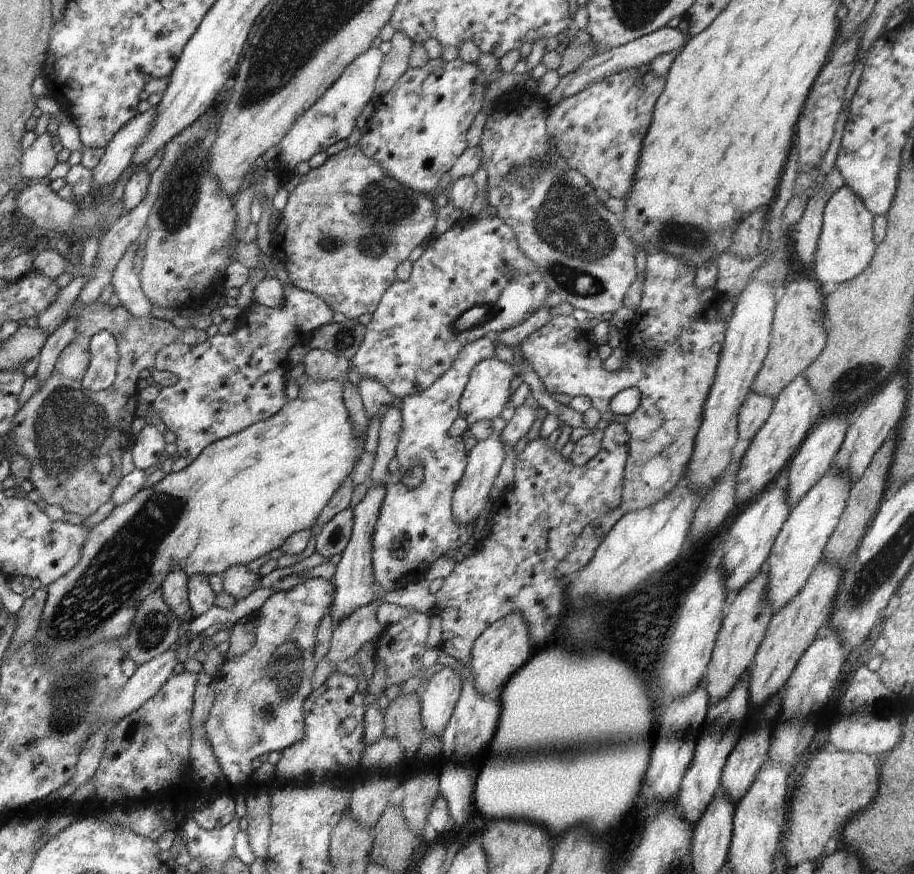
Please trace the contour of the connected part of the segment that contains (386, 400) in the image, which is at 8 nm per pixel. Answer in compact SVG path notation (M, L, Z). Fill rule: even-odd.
M372 378L361 379L357 387L359 388L365 413L370 420L376 418L382 422L386 412L394 404L397 404L394 396L378 380L372 380Z

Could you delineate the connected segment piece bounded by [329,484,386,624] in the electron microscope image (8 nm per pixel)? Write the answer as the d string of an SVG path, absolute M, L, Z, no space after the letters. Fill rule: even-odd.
M372 484L365 495L365 498L360 501L353 509L353 527L350 535L350 542L342 551L342 558L336 565L336 572L332 577L335 594L331 602L330 618L334 624L338 624L342 618L354 614L358 608L371 605L376 601L374 589L374 574L372 555L372 534L374 534L374 525L378 522L380 507L386 496L385 484Z

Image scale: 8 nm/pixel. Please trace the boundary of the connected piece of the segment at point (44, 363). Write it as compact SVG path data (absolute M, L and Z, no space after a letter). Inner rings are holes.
M69 317L46 338L42 350L39 350L38 369L35 373L38 388L42 388L46 384L46 380L50 378L56 366L60 352L70 346L74 338L76 338L76 320Z

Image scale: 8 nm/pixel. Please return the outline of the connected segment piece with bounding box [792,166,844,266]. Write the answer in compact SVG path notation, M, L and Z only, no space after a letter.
M835 166L832 167L822 188L808 200L800 221L793 228L796 256L804 266L810 266L814 260L813 256L817 250L817 242L821 233L825 204L843 185L844 180L842 180L840 170Z

